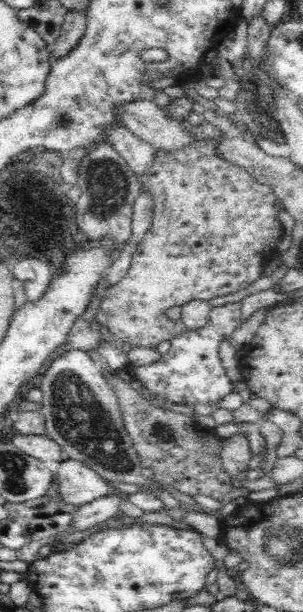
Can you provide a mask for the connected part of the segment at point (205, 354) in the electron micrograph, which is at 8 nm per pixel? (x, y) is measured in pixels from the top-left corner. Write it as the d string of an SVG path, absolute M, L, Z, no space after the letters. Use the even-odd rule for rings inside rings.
M241 301L214 306L208 311L208 323L200 329L186 330L171 337L171 349L161 355L151 365L140 365L134 368L127 366L132 379L140 381L143 389L152 395L176 404L194 406L198 403L215 405L229 393L234 386L226 374L220 356L219 345L222 337L230 335L242 322Z

